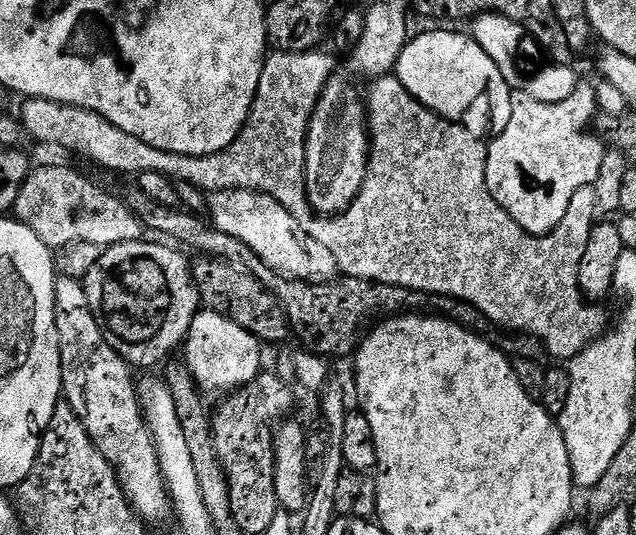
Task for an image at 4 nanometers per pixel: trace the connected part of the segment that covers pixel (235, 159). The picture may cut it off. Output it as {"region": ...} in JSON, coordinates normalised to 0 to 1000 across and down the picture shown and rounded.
{"region":[[[492,93],[487,97],[429,95],[415,114],[412,146],[406,153],[406,176],[399,183],[399,198],[393,206],[393,213],[387,221],[387,228],[381,236],[374,258],[368,258],[368,265],[362,265],[362,273],[355,273],[355,280],[338,284],[329,292],[288,292],[286,288],[274,288],[272,284],[256,284],[230,265],[223,265],[223,258],[211,258],[211,250],[198,250],[198,243],[186,243],[186,236],[167,228],[167,221],[160,221],[142,206],[118,202],[108,194],[79,191],[77,187],[39,185],[33,193],[38,196],[31,202],[28,224],[35,234],[36,245],[42,252],[46,247],[60,267],[90,269],[94,277],[108,277],[113,284],[127,284],[129,290],[140,292],[148,305],[159,307],[160,312],[171,314],[176,321],[209,321],[209,325],[247,321],[269,333],[272,338],[289,338],[303,344],[327,363],[338,357],[357,359],[360,355],[414,359],[417,366],[431,370],[445,389],[456,393],[456,400],[462,400],[462,407],[475,422],[475,430],[481,430],[481,437],[487,437],[487,445],[500,445],[500,452],[506,452],[506,460],[513,460],[513,467],[519,467],[519,475],[525,475],[528,499],[541,516],[555,516],[564,523],[586,523],[596,531],[612,531],[613,535],[632,535],[648,546],[670,546],[681,553],[712,553],[722,561],[739,564],[752,579],[758,579],[758,587],[764,587],[764,594],[788,615],[816,617],[830,621],[835,628],[847,628],[849,637],[855,641],[855,652],[862,656],[862,664],[869,675],[896,677],[915,654],[921,654],[934,637],[942,636],[945,628],[951,626],[953,615],[958,611],[954,587],[943,578],[948,574],[942,566],[926,564],[918,559],[918,546],[914,542],[912,529],[909,527],[909,497],[915,497],[915,475],[921,475],[921,452],[928,452],[928,437],[931,436],[934,417],[934,383],[937,378],[934,350],[917,351],[915,355],[909,355],[909,363],[903,363],[903,378],[896,378],[896,393],[890,393],[890,407],[884,407],[884,415],[869,434],[862,436],[860,441],[833,439],[827,430],[821,430],[821,422],[814,422],[814,415],[808,415],[808,407],[802,400],[796,400],[796,393],[789,393],[789,385],[783,385],[783,378],[777,378],[777,370],[764,348],[767,269],[763,264],[755,264],[734,239],[737,236],[734,230],[695,221],[687,209],[679,209],[668,194],[651,185],[638,168],[638,161],[632,161],[632,153],[621,138],[599,138],[580,155],[585,159],[580,161],[579,172],[575,164],[575,207],[579,211],[579,245],[582,249],[582,297],[579,301],[579,323],[572,333],[569,355],[560,364],[552,385],[542,396],[536,396],[535,402],[505,407],[502,402],[494,400],[481,370],[478,275],[481,273],[484,230],[491,219],[491,209],[497,202],[497,193],[503,189],[509,163],[516,159],[516,151],[522,148],[525,136],[530,133],[530,127],[527,127],[527,116],[509,99],[509,93]]]}

